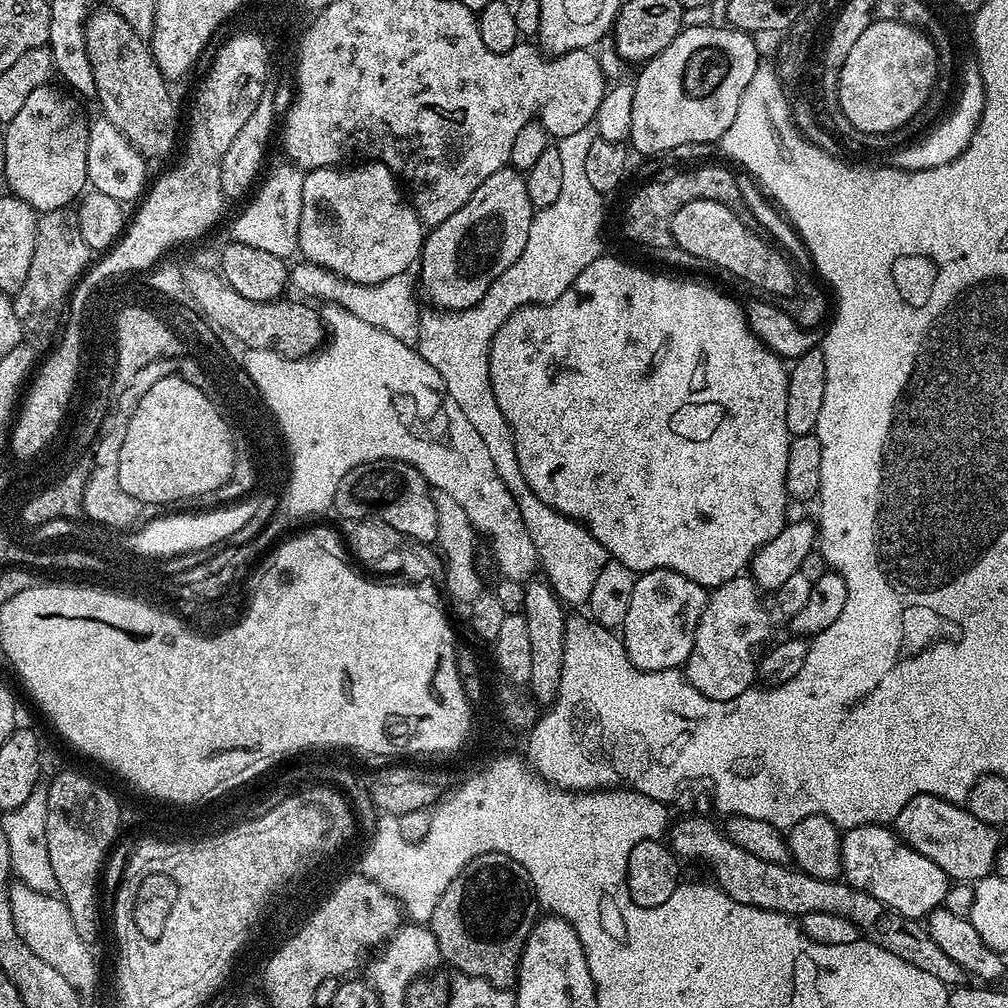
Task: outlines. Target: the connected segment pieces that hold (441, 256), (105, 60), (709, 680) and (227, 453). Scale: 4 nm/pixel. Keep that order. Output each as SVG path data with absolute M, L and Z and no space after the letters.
M506 166L490 174L458 214L450 214L446 222L425 235L418 261L418 288L423 299L445 312L466 310L482 302L494 281L526 250L533 215L521 173Z
M97 6L92 9L86 22L86 54L94 70L96 86L94 96L95 99L100 99L100 108L104 111L101 112L103 119L109 120L144 157L170 155L172 147L175 144L177 147L178 144L178 138L176 142L176 104L168 93L169 81L165 80L161 74L145 37L139 36L134 26L130 26L130 22L122 18L122 14L118 14L107 6Z
M748 574L730 578L730 582L711 589L694 634L690 658L682 665L684 679L694 690L706 694L706 698L733 700L757 683L758 654L763 653L773 639L772 616L764 609L760 596L761 589Z
M167 376L162 378L162 382L154 382L154 386L150 386L150 390L146 390L146 394L142 394L142 398L126 426L126 438L123 439L122 452L119 455L118 481L122 484L122 490L126 490L126 494L130 494L130 498L138 498L141 505L172 504L175 500L192 500L195 496L206 495L207 497L209 494L213 494L231 478L234 466L235 451L232 449L232 435L227 430L227 422L207 397L206 392L190 386L190 383L184 381L181 376Z

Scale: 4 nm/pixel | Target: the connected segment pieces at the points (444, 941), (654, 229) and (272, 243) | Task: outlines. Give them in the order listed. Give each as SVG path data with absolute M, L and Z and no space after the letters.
M491 852L475 856L442 890L430 927L448 967L508 988L516 979L520 955L537 919L538 905L528 871L514 858Z
M713 162L701 168L689 168L687 172L678 174L669 180L652 180L644 184L632 196L628 209L624 212L624 232L636 244L645 244L648 248L673 247L672 219L686 202L695 200L713 200L726 206L736 216L741 218L749 215L747 202L735 182L736 172L733 169L719 168L719 163Z
M291 162L283 163L268 177L263 177L264 185L262 180L254 195L247 201L249 204L233 222L230 236L233 241L245 243L246 246L258 247L267 253L292 258L292 255L295 257L298 252L298 190L302 190L304 172Z

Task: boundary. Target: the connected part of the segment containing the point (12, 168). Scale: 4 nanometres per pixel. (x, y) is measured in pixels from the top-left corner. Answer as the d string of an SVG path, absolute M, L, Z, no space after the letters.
M47 84L32 90L17 117L6 125L3 133L6 138L4 182L9 186L7 189L39 213L69 207L88 184L88 120L82 114L77 97L68 97L53 86Z

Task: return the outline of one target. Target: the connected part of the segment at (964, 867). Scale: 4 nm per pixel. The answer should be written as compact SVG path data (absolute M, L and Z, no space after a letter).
M921 792L898 810L894 831L904 843L918 850L918 854L926 854L952 882L975 882L989 875L1002 843L1002 837L996 833L999 831L993 825L978 822L967 807Z

